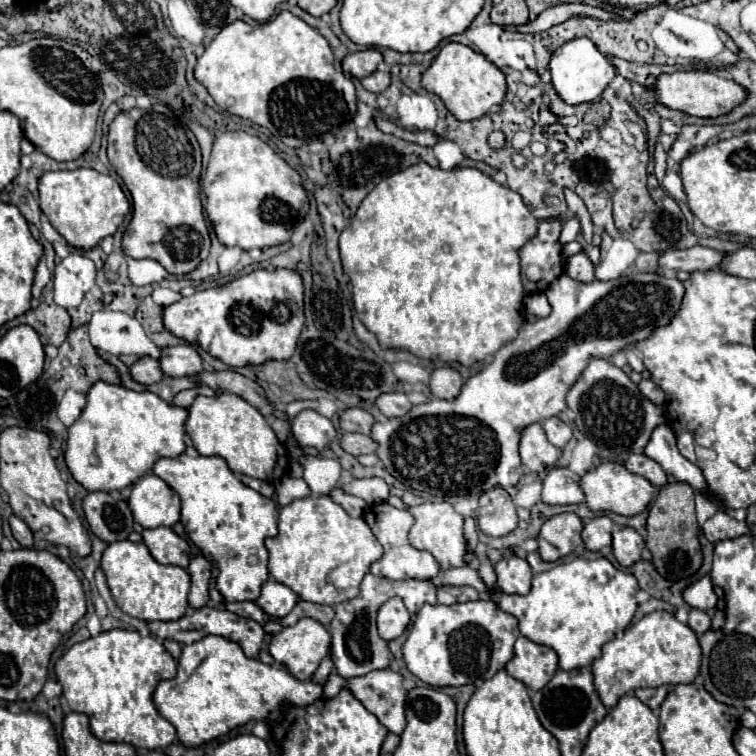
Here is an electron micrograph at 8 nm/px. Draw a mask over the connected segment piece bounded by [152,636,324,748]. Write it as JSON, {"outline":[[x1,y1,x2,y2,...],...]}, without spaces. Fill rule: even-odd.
{"outline":[[206,636,182,648,178,672,172,680,162,680,152,702,158,712,176,728,186,748,210,742,236,726,250,720,264,720,280,704,312,704,322,696,324,686,318,682,300,682,286,670,246,658,238,644,222,636]]}

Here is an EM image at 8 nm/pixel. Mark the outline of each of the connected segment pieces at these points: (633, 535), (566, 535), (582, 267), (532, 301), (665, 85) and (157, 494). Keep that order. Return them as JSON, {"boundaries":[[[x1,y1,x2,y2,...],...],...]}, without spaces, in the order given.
{"boundaries":[[[616,528,612,534,612,548,614,558,622,566,632,566,640,560,640,554,644,550,644,538,634,528]],[[572,512,558,514,548,522,544,522,538,536,538,544,540,544,538,552,542,560,554,562,574,552,574,548,582,544,580,532,582,532,582,520]],[[578,252,576,256,570,256,568,260,568,276,578,280,578,282,592,282,594,280,594,266,588,260,588,256,584,252]],[[544,292,526,294,524,304,526,304,528,314,532,314,532,316,536,316,536,318,544,318,544,316,548,316,548,314,550,314,550,304,548,304,548,300,546,300,546,294,544,294]],[[700,70,674,72,674,74,660,76,660,80,656,80,654,94,660,104,674,108,674,110,682,110,698,118,718,118,722,114,732,112,738,104,742,104,748,98,748,92,740,84,736,84,732,78,728,78,726,74,700,72]],[[158,476,140,478,128,496,128,508,142,528,174,526,180,520,180,498]]]}

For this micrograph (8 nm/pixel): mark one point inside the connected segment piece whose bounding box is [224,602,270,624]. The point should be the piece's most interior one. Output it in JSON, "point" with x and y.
{"point":[247,609]}

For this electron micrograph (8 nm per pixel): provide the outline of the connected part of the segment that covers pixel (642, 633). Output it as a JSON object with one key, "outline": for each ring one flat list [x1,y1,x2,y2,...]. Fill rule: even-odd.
{"outline":[[650,612,640,622,624,630,622,636,602,646,602,656,592,662,594,688,606,708,614,708,618,698,636,688,688,684,698,676,702,652,696,634,688,624,678,622,668,612]]}

